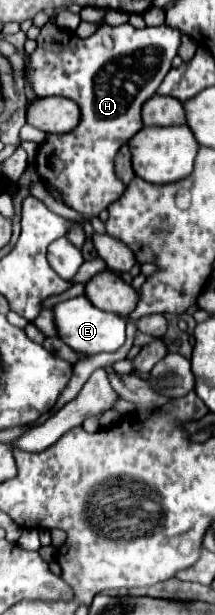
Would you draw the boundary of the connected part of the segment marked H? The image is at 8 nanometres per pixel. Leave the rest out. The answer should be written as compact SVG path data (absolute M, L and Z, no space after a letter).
M55 18L41 28L37 48L25 62L23 78L39 98L65 96L75 100L81 110L81 120L71 132L49 134L39 144L37 174L61 194L65 206L77 210L87 222L123 194L125 184L115 176L113 158L143 128L141 106L157 92L169 72L171 60L177 56L179 38L181 32L167 24L147 26L143 30L131 24L101 24L89 38L61 30Z

